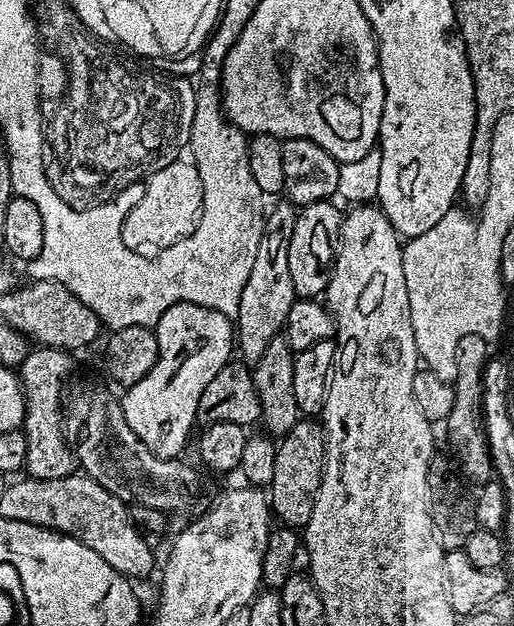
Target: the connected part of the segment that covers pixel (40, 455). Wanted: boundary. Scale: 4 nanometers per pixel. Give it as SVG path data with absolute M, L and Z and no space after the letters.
M36 346L17 368L25 401L21 428L27 442L25 471L33 479L60 479L76 474L77 471L75 452L71 450L71 444L63 434L61 418L61 400L65 395L65 384L72 378L70 377L71 359L73 355L70 351L58 351L56 347Z

